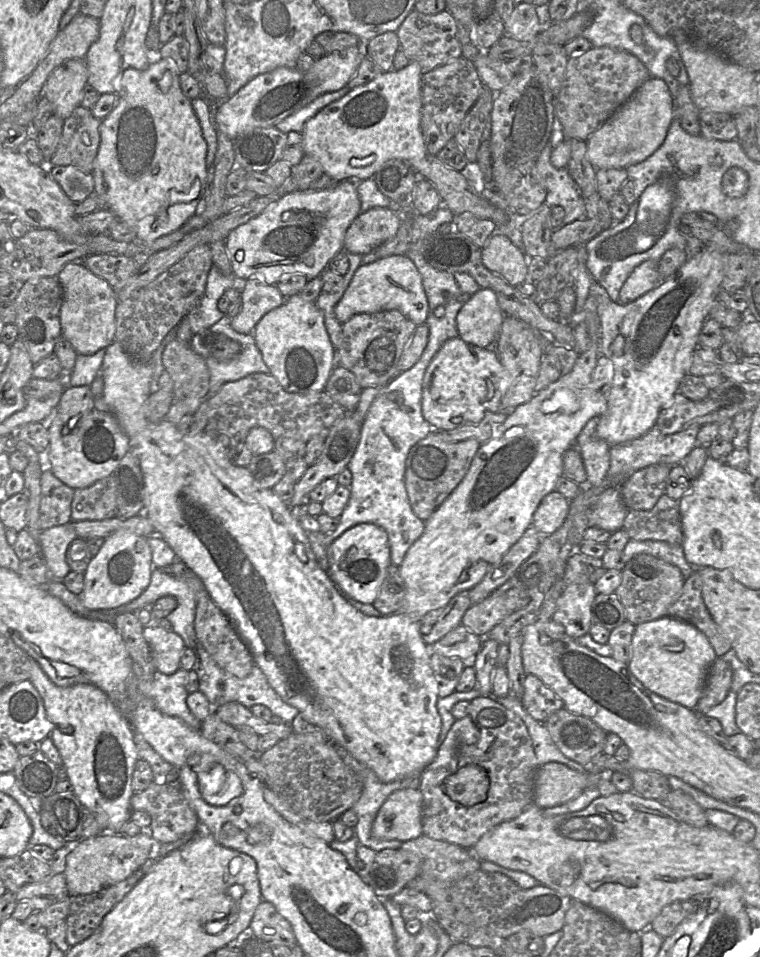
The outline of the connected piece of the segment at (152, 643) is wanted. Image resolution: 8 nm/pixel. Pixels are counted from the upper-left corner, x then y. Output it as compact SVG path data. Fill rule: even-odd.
M146 625L143 636L148 643L155 668L171 675L180 668L180 659L185 648L183 639L173 632L157 625Z

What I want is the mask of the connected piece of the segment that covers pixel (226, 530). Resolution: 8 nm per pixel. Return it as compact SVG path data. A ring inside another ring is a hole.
M115 340L113 341L106 349L105 355L103 358L100 376L103 379L103 399L107 404L109 411L112 412L123 431L127 434L130 439L130 447L136 448L136 454L140 461L140 468L143 476L144 482L144 508L139 514L144 514L150 522L153 524L155 528L155 532L157 535L162 537L167 544L174 550L178 559L182 560L188 568L200 579L203 584L204 589L209 594L211 600L226 614L232 623L233 627L237 631L238 635L244 641L246 646L248 647L254 663L262 670L265 674L269 684L271 687L279 694L279 696L288 704L298 708L299 711L303 712L306 716L308 716L313 723L322 728L325 733L340 743L357 761L361 762L369 769L371 769L378 779L381 782L389 783L396 780L401 780L413 776L420 775L426 767L428 767L433 760L435 759L438 752L438 738L441 732L442 721L441 717L437 710L437 701L439 699L438 695L438 684L435 679L433 669L430 662L430 646L427 645L420 634L420 619L418 617L411 617L405 613L394 613L391 615L381 615L381 616L368 616L357 610L353 605L350 604L348 596L346 596L332 581L331 577L328 575L329 573L325 572L320 565L318 564L312 547L309 542L309 538L307 533L301 528L298 520L295 520L289 511L289 506L286 502L283 502L278 496L276 496L271 489L263 488L259 485L259 483L254 479L252 474L250 473L247 467L240 467L235 465L231 458L229 457L227 451L224 449L222 444L218 442L216 439L210 437L205 432L200 432L197 434L190 434L189 432L183 432L177 429L171 422L163 419L157 423L149 422L145 417L145 403L152 393L152 368L149 365L149 362L139 362L133 360L122 348L122 346Z

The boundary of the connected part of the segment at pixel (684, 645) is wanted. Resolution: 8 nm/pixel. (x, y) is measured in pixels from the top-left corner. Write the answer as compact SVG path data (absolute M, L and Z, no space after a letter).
M663 616L636 625L628 668L650 692L693 710L702 697L708 670L716 658L708 638L694 625Z

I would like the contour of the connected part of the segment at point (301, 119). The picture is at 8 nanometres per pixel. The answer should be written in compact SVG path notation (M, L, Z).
M345 86L337 91L322 94L306 106L279 121L275 126L285 134L291 131L302 133L304 125L309 118L313 117L328 104L346 95L350 90L352 89Z

